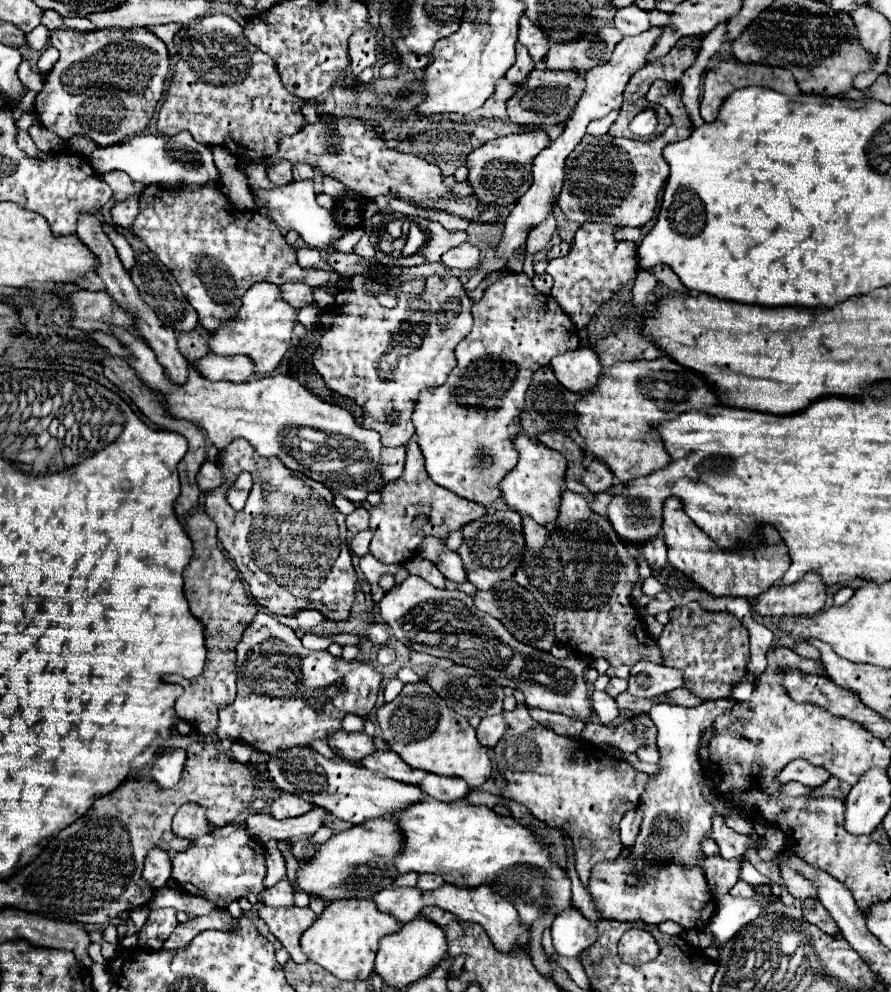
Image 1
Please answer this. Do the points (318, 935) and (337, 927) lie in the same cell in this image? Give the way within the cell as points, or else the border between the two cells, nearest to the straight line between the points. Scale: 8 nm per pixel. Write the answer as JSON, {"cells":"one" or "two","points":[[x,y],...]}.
{"cells":"one","points":[[327,932]]}

